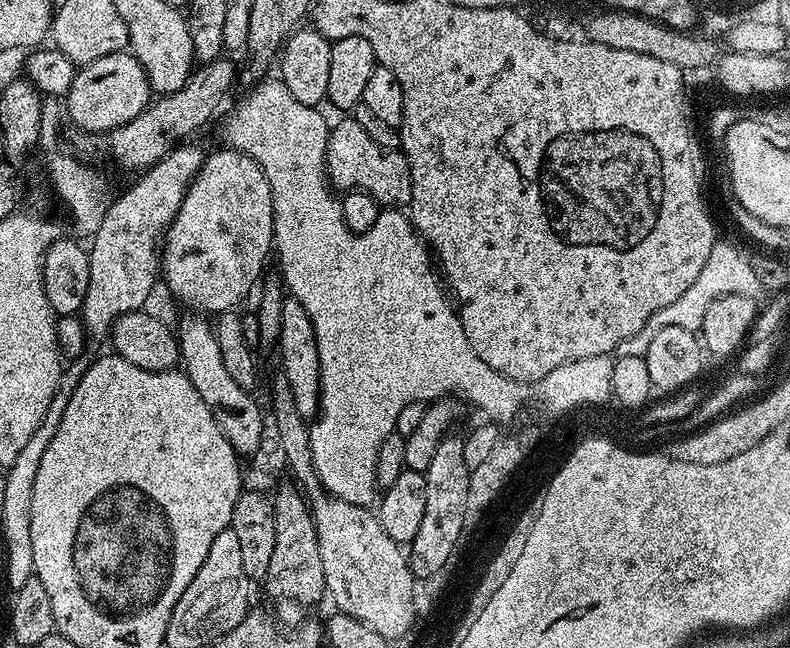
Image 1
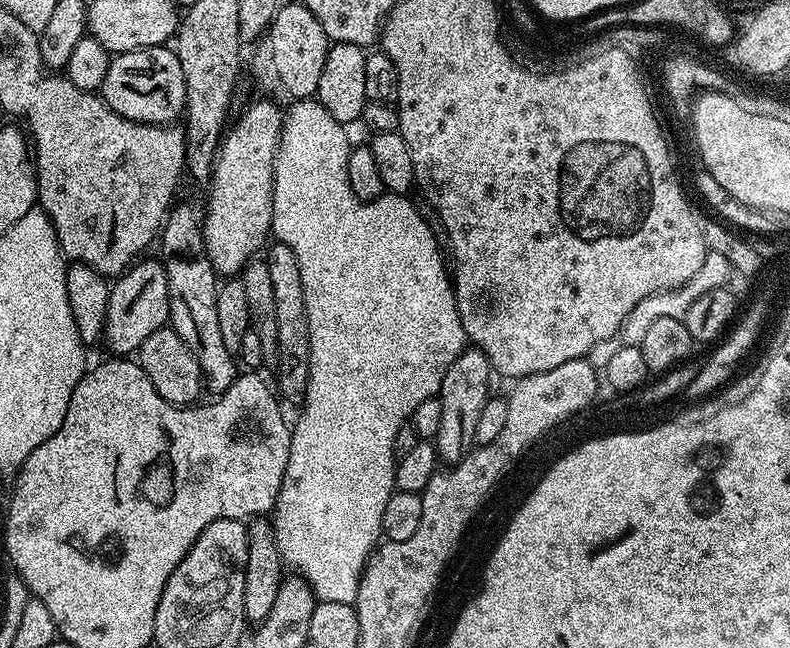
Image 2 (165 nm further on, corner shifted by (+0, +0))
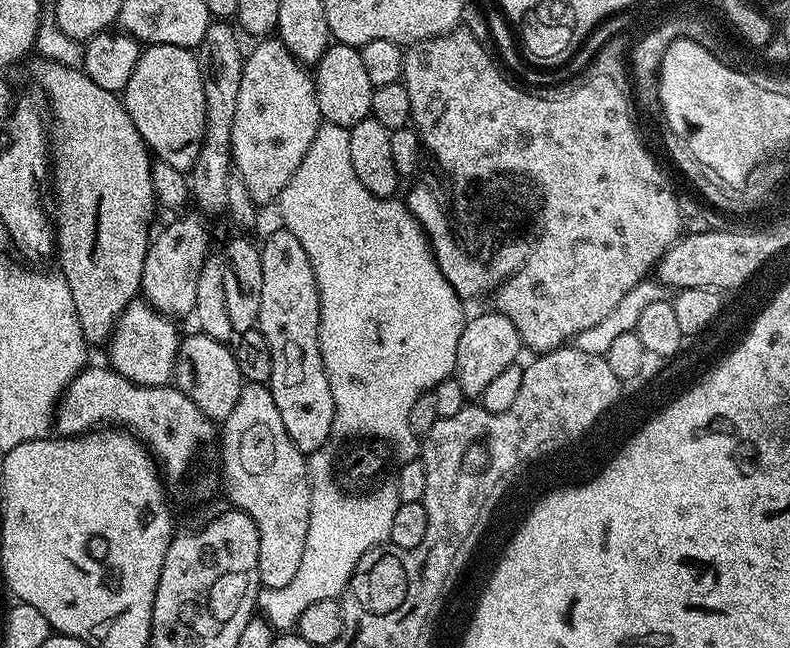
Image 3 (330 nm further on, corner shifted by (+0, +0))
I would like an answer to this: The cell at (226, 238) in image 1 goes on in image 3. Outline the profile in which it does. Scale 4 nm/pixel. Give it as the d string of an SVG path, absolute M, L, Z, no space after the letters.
M264 38L244 57L242 86L232 127L232 163L242 176L250 198L257 206L279 201L294 170L302 166L306 150L314 142L322 123L316 81L305 65L299 64L279 38Z

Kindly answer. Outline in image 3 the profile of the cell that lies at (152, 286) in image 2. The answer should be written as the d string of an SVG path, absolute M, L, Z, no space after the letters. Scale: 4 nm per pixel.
M177 215L173 224L168 224L160 233L155 233L154 239L149 243L148 253L146 254L146 266L142 270L142 296L147 300L156 311L163 316L173 318L186 318L192 316L194 298L198 291L198 276L202 274L204 261L209 259L208 252L208 228L204 225L204 220L200 216Z

